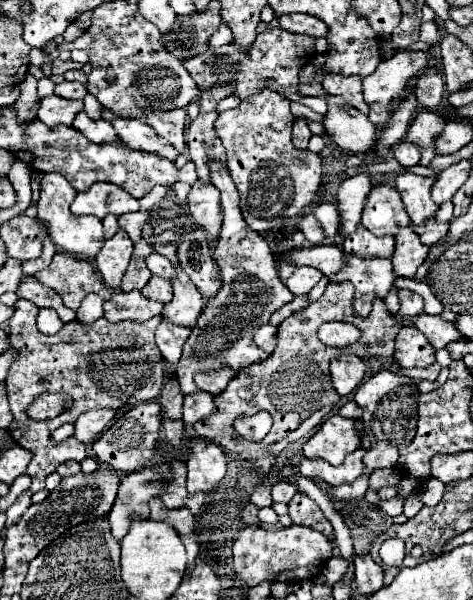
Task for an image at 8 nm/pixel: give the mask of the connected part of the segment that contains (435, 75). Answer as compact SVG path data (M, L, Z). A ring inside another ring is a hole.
M437 67L427 69L417 79L415 95L417 95L417 101L423 109L435 109L439 105L439 101L443 99L443 93L445 93L445 81L443 81Z

